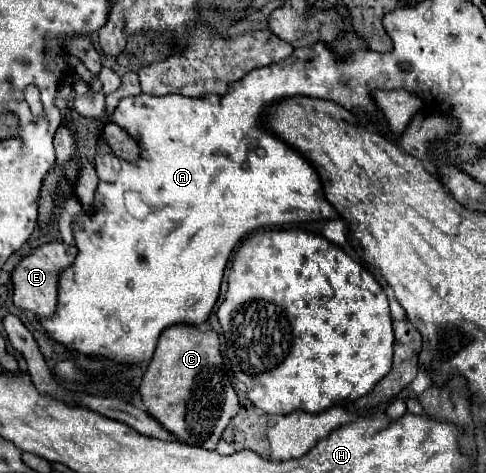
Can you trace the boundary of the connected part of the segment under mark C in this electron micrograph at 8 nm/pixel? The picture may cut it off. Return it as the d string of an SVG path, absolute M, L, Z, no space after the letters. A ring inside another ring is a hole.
M178 323L178 325L172 325L162 331L154 357L142 377L138 391L142 395L142 403L144 403L146 411L152 417L156 417L166 429L170 429L178 437L178 441L188 443L188 445L202 445L206 449L216 449L216 443L218 443L222 431L226 429L230 419L240 409L236 391L232 389L232 383L224 369L218 333L212 329L202 331L200 327L186 325L186 323Z

